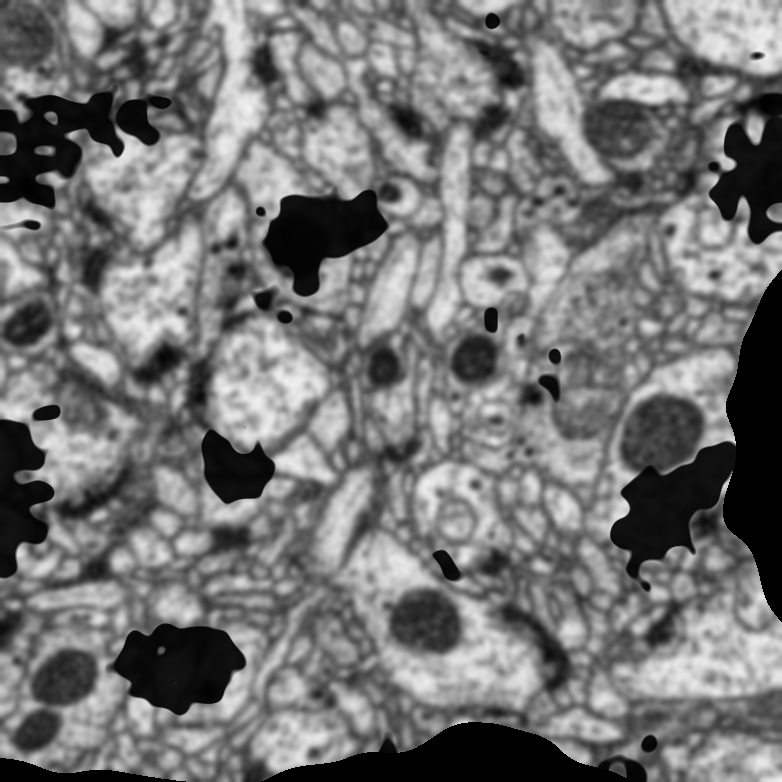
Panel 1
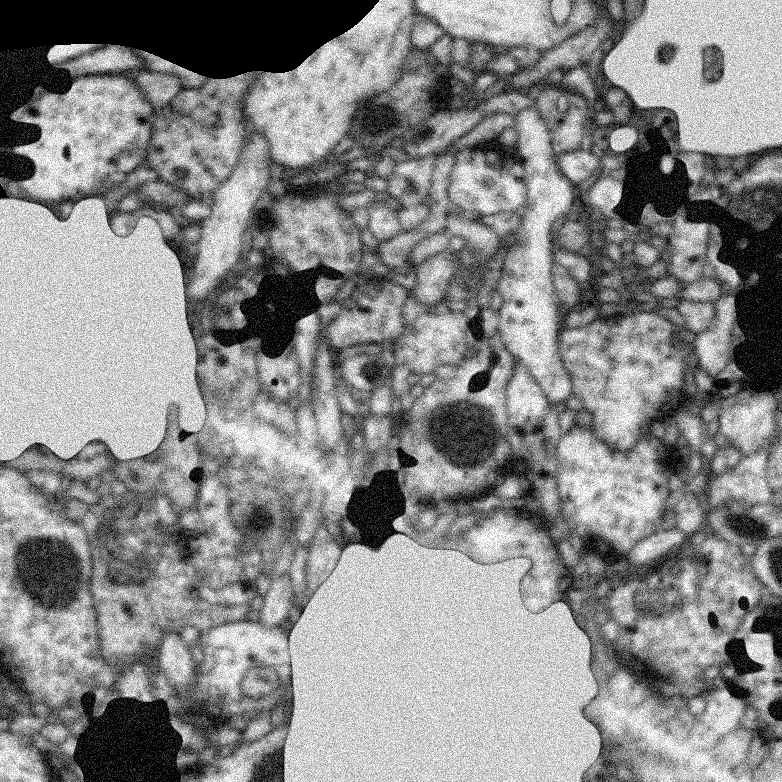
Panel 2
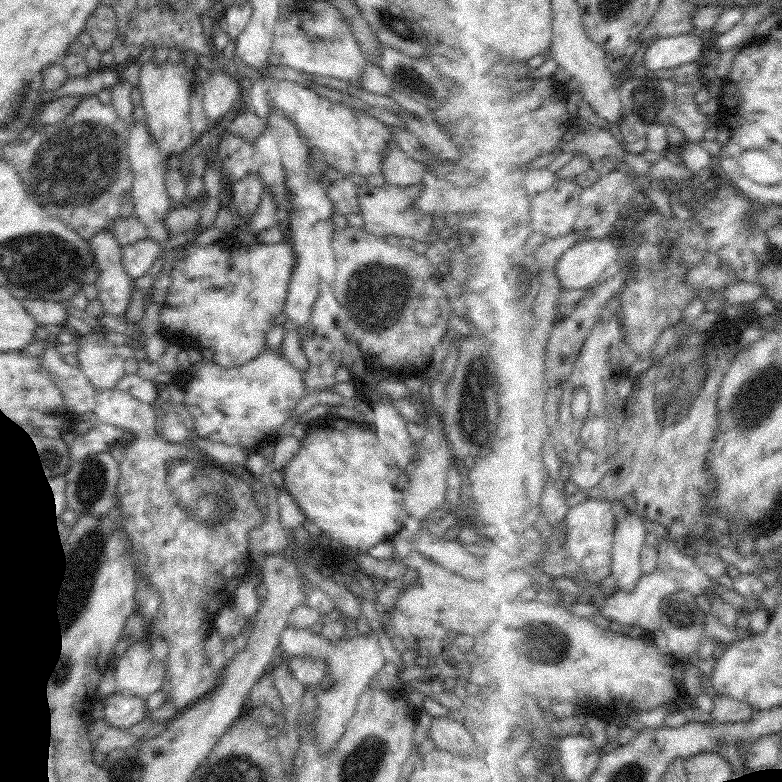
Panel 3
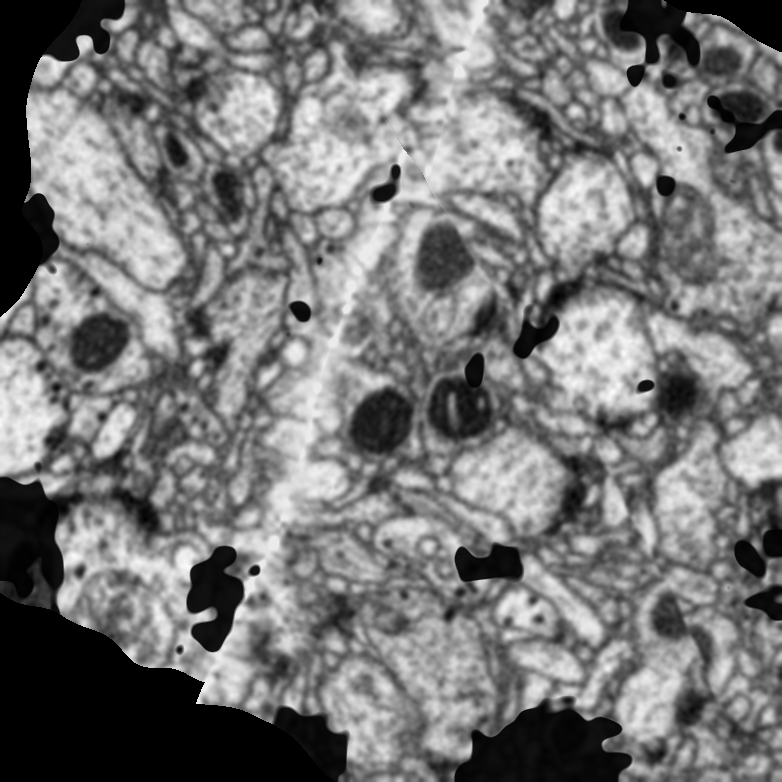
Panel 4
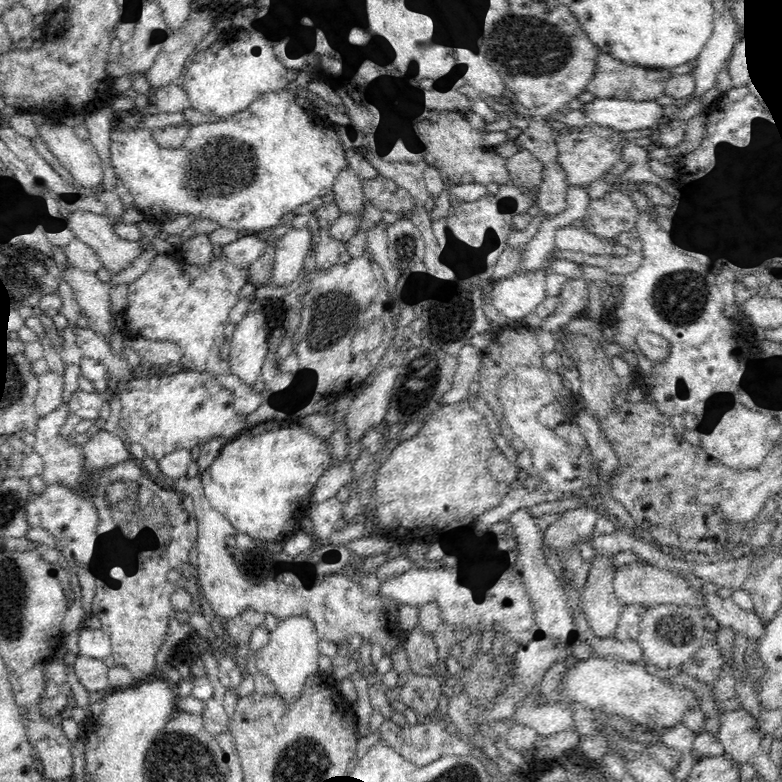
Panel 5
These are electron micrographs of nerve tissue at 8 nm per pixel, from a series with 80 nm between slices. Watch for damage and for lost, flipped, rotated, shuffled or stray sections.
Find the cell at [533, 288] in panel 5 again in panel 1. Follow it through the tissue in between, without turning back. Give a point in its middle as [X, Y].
[487, 278]

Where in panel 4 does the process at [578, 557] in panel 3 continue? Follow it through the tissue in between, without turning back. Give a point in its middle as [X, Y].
[521, 608]

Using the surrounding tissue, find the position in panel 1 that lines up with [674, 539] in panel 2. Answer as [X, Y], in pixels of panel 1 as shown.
[85, 353]

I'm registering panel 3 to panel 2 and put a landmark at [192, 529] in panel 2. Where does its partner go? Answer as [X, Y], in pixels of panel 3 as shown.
[625, 366]

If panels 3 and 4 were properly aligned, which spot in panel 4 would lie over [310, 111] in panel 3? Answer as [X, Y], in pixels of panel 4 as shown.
[313, 138]

